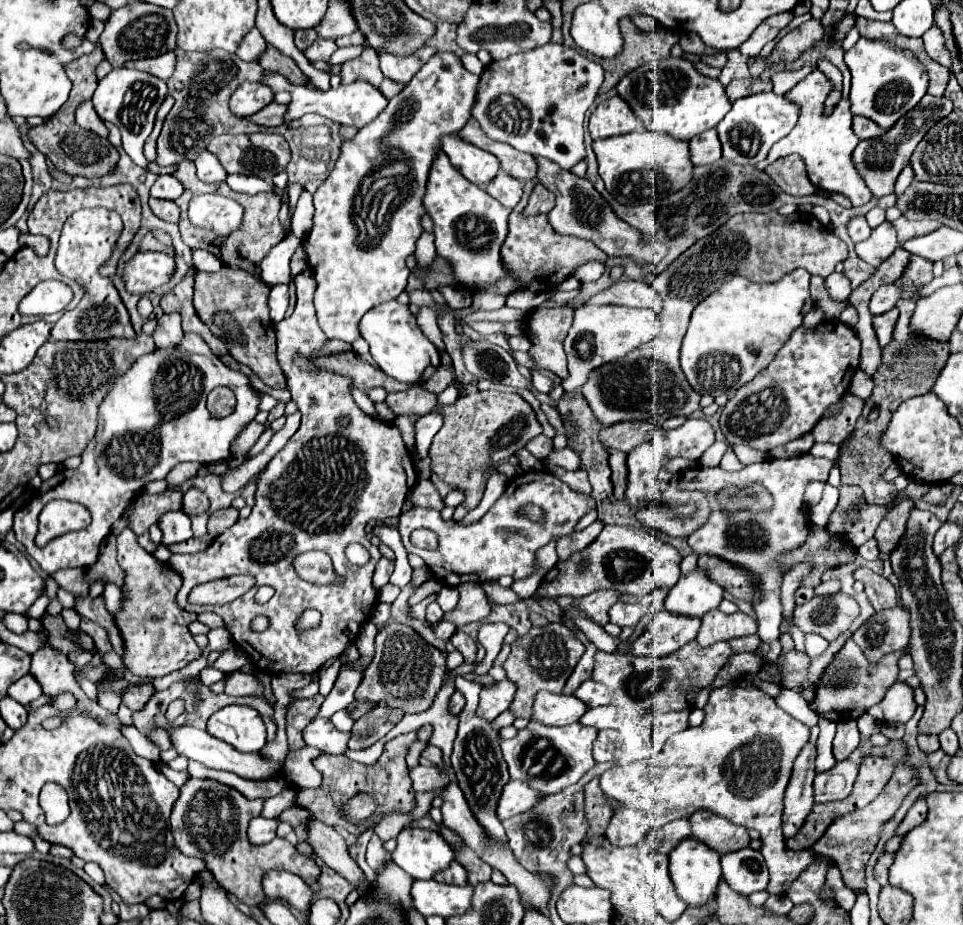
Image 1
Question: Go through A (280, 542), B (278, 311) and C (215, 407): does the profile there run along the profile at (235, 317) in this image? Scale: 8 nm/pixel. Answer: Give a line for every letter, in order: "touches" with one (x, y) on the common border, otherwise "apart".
A: touches (277, 357)
B: touches (268, 307)
C: apart

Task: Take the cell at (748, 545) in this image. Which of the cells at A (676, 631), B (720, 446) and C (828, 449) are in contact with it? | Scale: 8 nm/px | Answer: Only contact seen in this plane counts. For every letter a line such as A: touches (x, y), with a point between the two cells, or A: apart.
A: apart
B: touches (708, 467)
C: touches (820, 457)

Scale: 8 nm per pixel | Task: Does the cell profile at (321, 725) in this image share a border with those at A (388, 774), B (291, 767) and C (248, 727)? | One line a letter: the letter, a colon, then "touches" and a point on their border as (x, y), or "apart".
A: touches (333, 753)
B: touches (314, 747)
C: apart

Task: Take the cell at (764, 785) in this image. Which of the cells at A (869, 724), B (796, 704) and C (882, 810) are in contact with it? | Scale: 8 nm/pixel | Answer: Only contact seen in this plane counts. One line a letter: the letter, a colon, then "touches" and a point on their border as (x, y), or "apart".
A: apart
B: touches (790, 714)
C: touches (815, 853)

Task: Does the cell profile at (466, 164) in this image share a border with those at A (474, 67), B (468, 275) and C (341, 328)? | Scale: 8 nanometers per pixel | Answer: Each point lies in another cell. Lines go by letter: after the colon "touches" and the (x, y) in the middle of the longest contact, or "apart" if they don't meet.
A: apart
B: touches (459, 170)
C: touches (442, 137)

